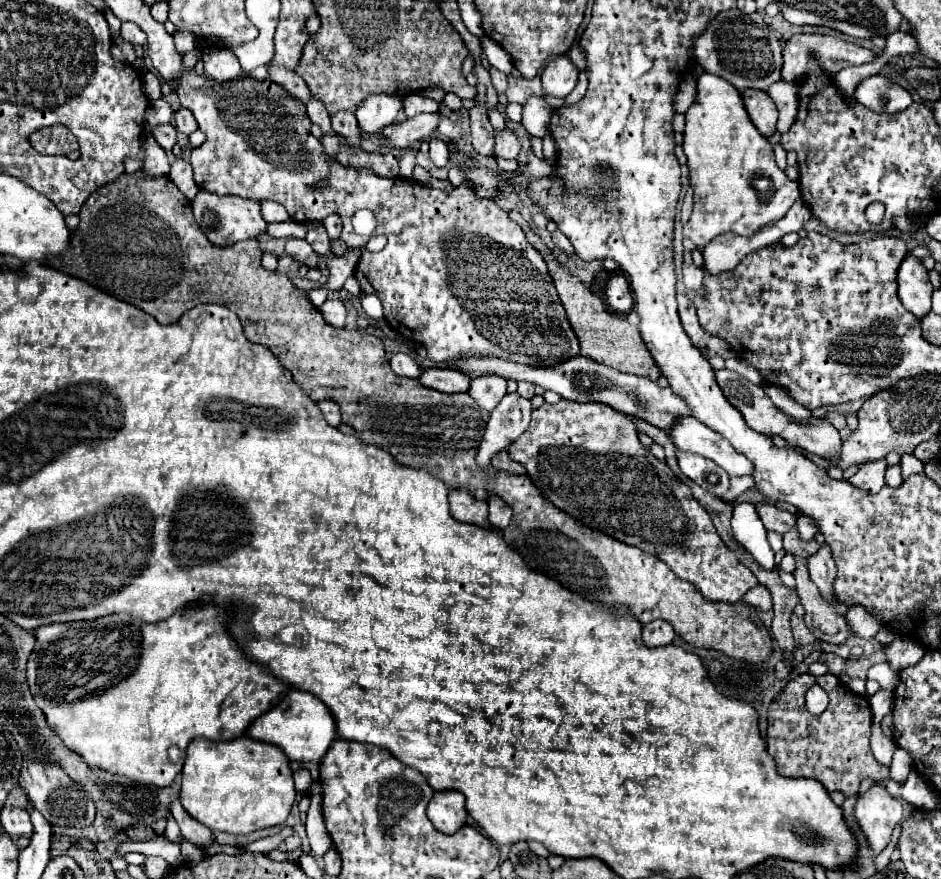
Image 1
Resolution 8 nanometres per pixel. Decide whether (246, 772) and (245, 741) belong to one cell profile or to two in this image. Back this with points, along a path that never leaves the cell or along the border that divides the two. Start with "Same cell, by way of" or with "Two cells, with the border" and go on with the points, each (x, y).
Same cell, by way of (240, 756)

